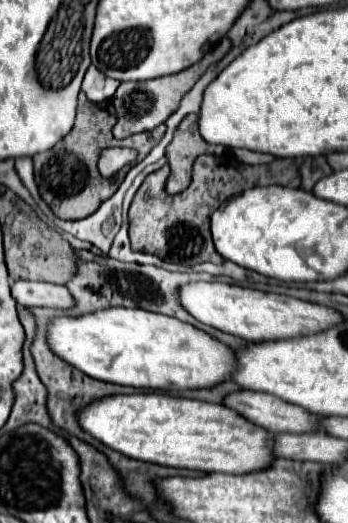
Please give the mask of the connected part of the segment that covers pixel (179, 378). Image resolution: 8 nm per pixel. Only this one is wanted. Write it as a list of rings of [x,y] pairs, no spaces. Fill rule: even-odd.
[[[105,308],[95,310],[93,314],[83,316],[57,316],[47,324],[47,342],[49,350],[63,358],[83,374],[91,378],[113,382],[121,386],[133,388],[155,388],[155,390],[193,390],[193,388],[209,388],[213,384],[225,382],[225,374],[233,370],[233,352],[223,346],[209,334],[193,328],[191,324],[179,322],[171,316],[161,316],[155,312],[147,312],[143,308]]]

